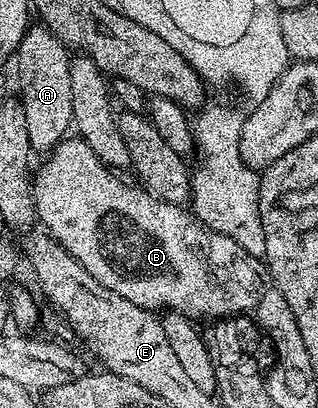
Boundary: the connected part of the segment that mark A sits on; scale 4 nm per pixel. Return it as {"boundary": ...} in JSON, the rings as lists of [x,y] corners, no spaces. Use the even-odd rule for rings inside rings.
{"boundary":[[[44,24],[28,26],[19,42],[19,83],[23,86],[21,102],[25,113],[25,125],[29,129],[29,141],[36,152],[52,150],[60,140],[66,138],[74,119],[72,117],[72,82],[69,69],[71,55],[66,46],[55,45]],[[43,47],[55,47],[55,61],[39,61],[39,51]]]}

